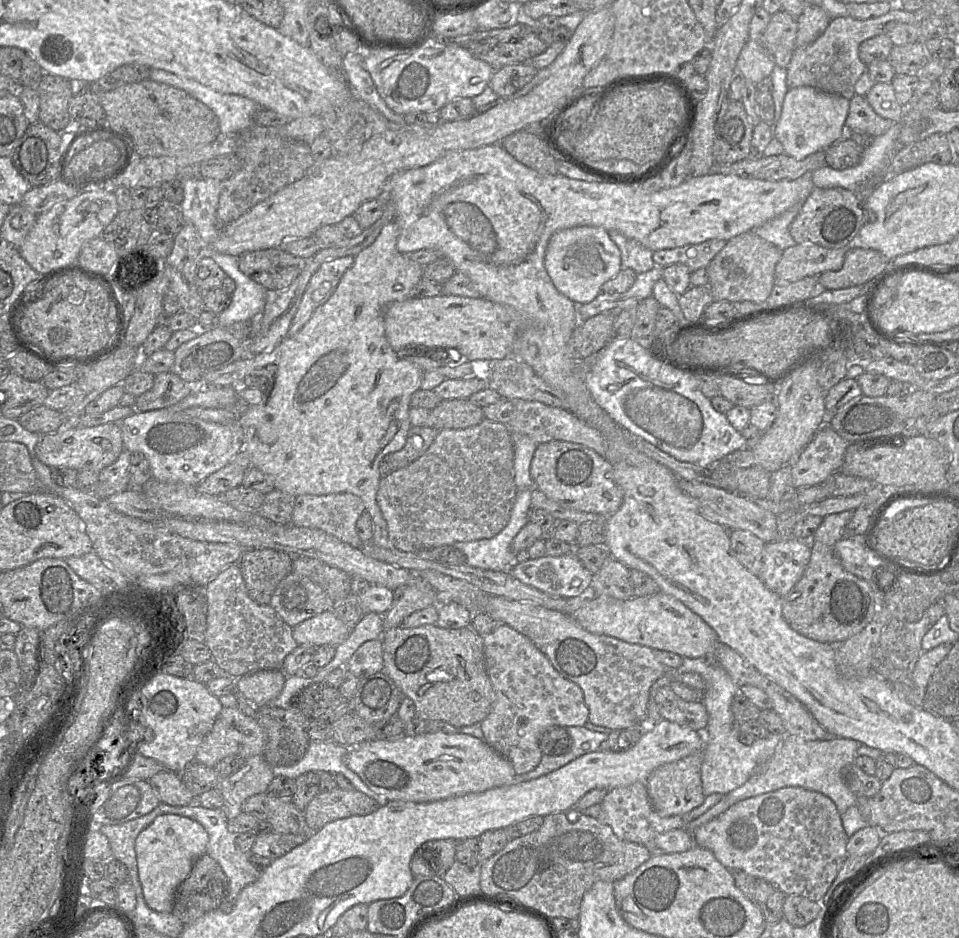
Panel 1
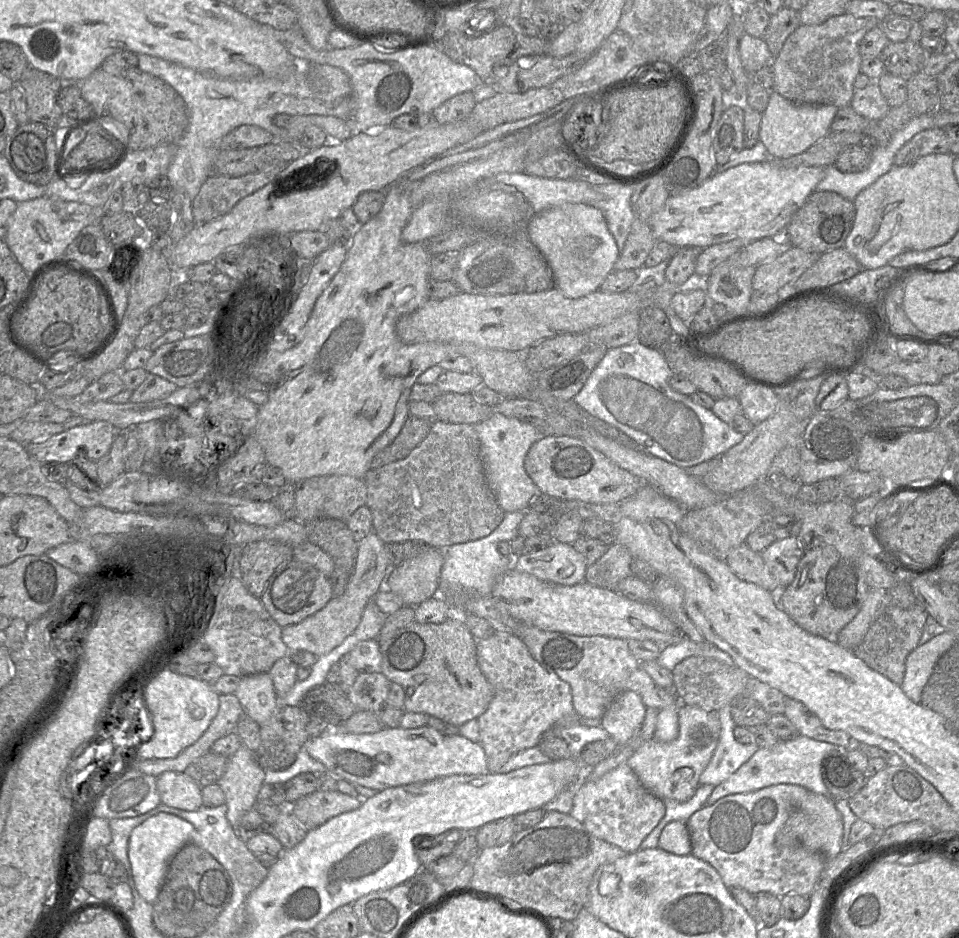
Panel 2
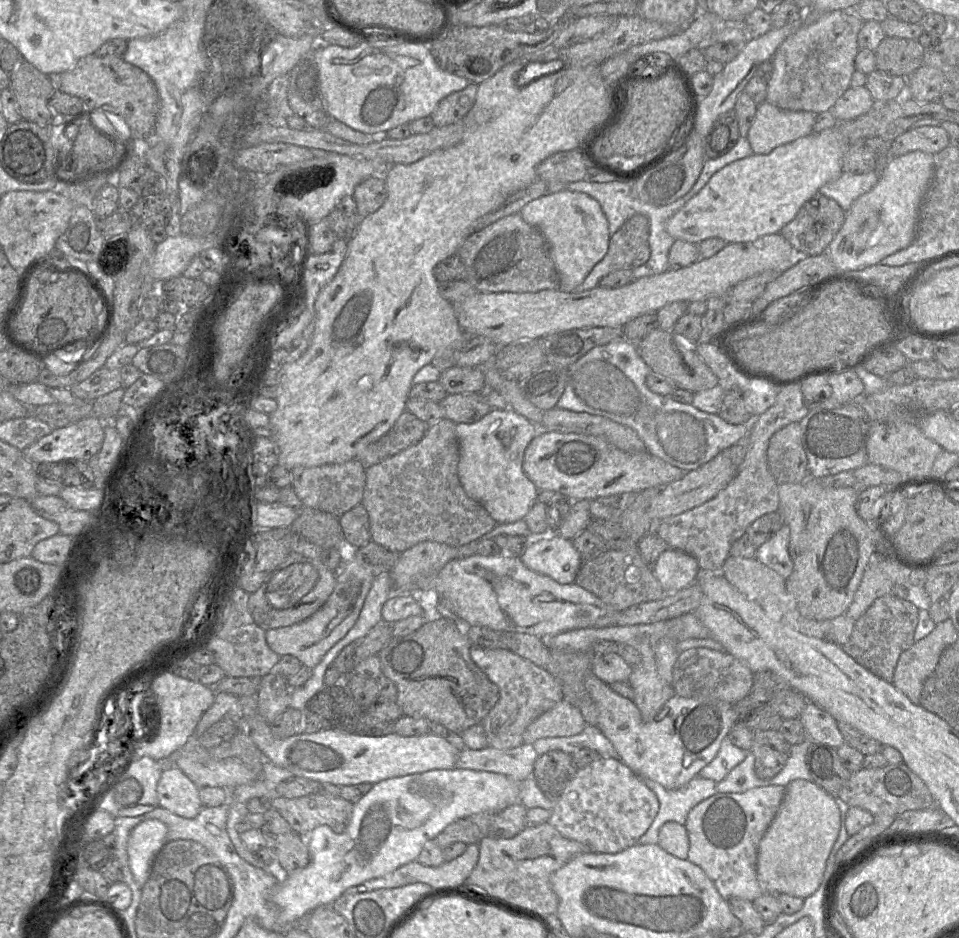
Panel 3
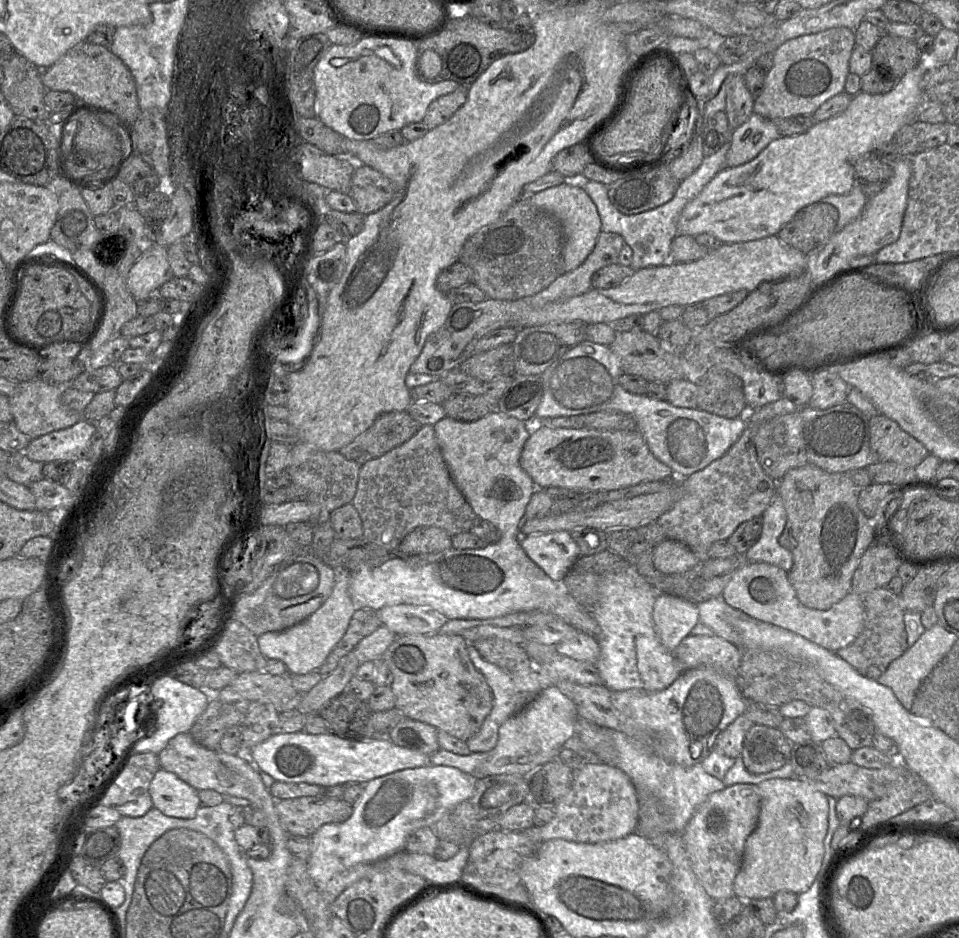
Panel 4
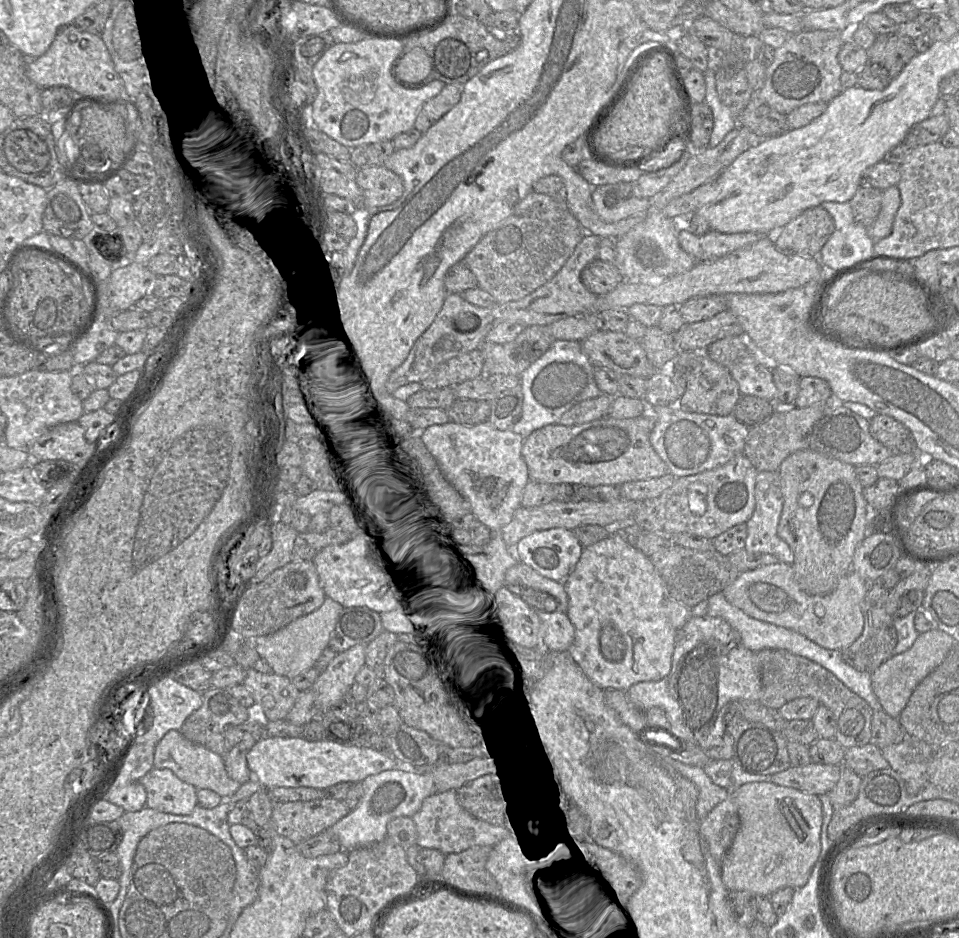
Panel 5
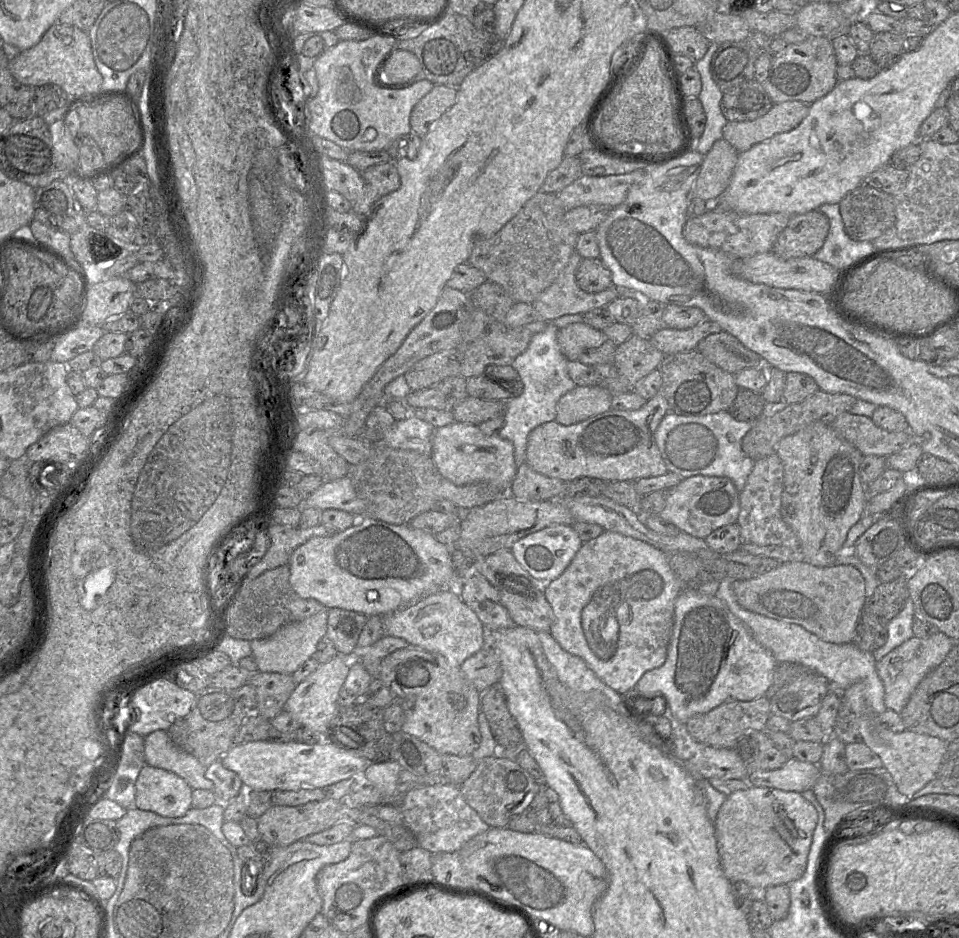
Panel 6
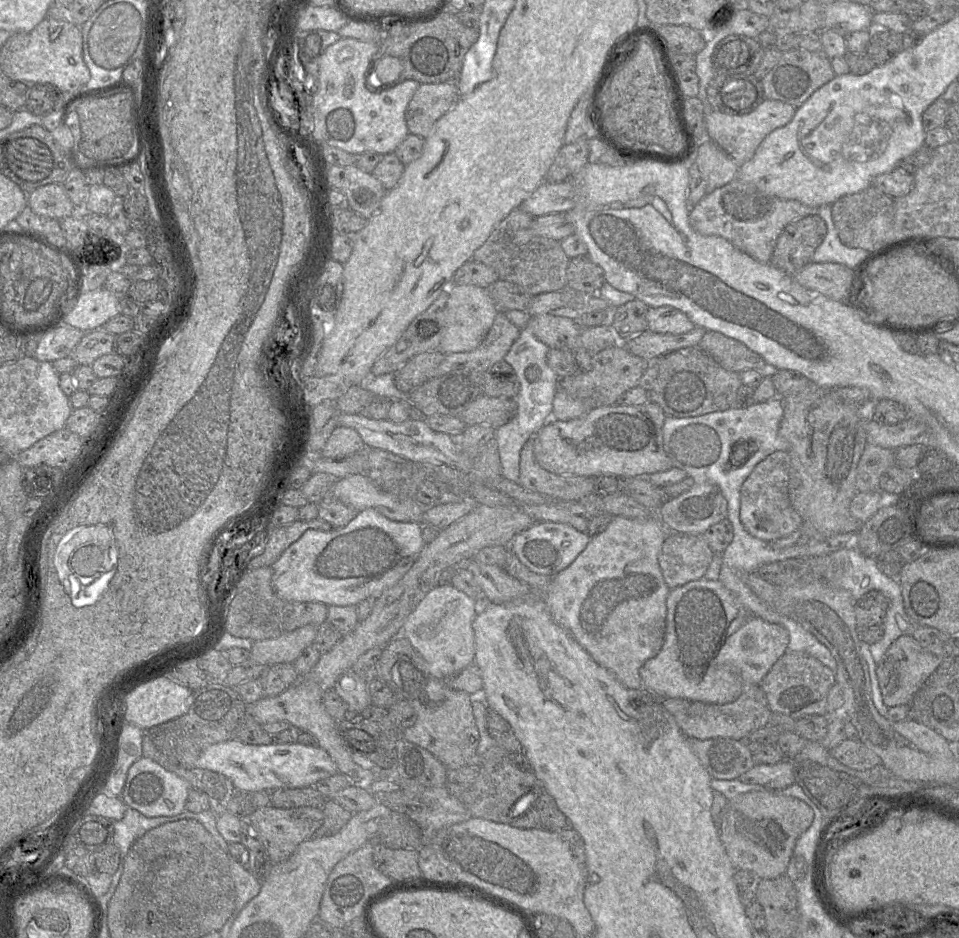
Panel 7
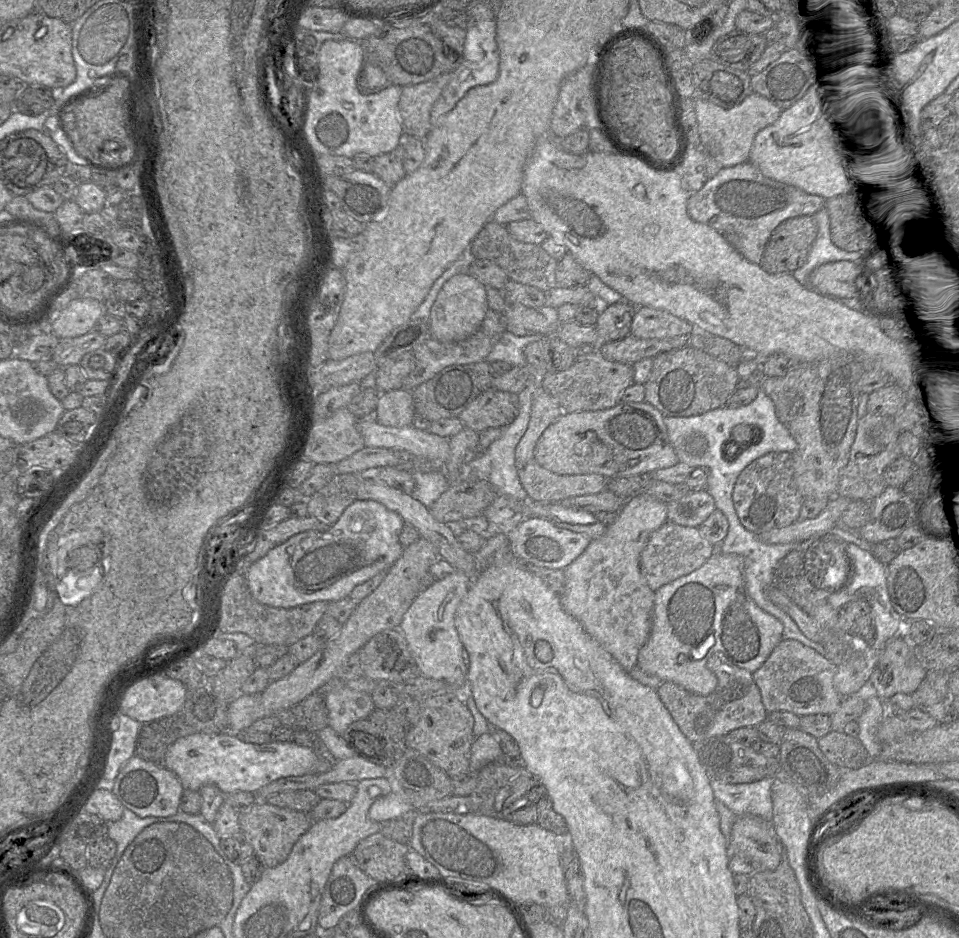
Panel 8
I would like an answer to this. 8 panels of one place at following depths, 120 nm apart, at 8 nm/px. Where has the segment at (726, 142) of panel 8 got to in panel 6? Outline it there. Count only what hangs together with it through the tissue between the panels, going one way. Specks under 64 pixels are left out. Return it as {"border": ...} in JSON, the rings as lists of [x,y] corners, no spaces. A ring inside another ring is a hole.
{"border":[[[785,101],[774,104],[765,115],[751,121],[728,121],[722,130],[722,138],[738,153],[797,127],[807,116],[809,105],[801,101]]]}

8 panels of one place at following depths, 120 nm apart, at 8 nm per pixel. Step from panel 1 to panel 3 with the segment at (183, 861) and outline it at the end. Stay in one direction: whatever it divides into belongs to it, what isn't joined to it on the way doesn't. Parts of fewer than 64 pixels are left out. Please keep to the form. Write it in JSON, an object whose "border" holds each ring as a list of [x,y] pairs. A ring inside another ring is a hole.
{"border":[[[157,819],[143,821],[132,830],[128,840],[128,857],[139,886],[146,883],[157,853],[166,844],[167,832],[167,826]]]}

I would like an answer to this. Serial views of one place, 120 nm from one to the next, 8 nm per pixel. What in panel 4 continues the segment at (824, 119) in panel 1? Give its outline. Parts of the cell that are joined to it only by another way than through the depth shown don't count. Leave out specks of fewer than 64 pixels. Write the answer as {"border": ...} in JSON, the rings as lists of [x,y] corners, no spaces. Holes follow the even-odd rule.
{"border":[[[752,113],[739,127],[734,129],[729,141],[730,147],[726,157],[726,167],[735,167],[754,159],[771,141],[781,137],[774,121],[759,114]]]}

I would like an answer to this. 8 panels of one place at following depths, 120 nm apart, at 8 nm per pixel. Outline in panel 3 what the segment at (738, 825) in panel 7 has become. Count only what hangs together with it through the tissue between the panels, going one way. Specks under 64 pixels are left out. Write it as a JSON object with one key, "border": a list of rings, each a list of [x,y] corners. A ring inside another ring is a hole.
{"border":[[[796,779],[785,787],[785,795],[757,854],[757,880],[764,893],[788,894],[802,899],[820,886],[829,854],[840,831],[840,810],[835,796],[813,781]]]}

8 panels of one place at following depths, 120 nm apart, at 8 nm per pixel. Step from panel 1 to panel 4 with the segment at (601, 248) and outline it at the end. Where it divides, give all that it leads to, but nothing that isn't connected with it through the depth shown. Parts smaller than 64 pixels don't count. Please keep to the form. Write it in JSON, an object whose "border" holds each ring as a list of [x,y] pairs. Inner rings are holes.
{"border":[[[563,183],[527,197],[533,205],[552,214],[560,223],[564,238],[564,271],[572,271],[579,267],[594,249],[601,233],[601,219],[590,196],[581,187]]]}

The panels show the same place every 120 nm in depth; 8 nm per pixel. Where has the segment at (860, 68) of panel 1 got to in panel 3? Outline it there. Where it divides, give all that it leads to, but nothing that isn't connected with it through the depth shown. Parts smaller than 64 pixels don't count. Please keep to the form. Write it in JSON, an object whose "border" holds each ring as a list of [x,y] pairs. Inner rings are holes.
{"border":[[[835,10],[819,14],[790,35],[773,55],[773,72],[767,82],[765,101],[789,111],[810,111],[819,114],[831,110],[835,102],[850,88],[851,77],[855,71],[855,57],[860,50],[858,33],[863,22],[853,11]]]}

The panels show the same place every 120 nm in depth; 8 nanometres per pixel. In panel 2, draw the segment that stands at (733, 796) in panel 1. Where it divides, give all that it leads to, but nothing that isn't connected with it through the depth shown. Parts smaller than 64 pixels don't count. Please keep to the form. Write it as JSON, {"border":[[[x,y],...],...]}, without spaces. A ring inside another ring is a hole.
{"border":[[[802,735],[793,740],[779,741],[769,748],[759,748],[727,780],[714,787],[705,806],[710,806],[731,794],[753,792],[777,784],[799,785],[805,787],[809,792],[829,796],[828,789],[822,779],[821,764],[823,759],[836,749],[839,748],[834,744]]]}

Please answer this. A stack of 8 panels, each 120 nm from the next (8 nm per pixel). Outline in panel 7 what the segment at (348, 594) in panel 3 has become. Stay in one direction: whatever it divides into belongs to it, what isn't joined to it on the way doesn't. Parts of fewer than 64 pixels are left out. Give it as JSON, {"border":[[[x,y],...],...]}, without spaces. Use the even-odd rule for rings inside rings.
{"border":[[[306,625],[278,637],[254,641],[251,660],[264,666],[293,663],[314,642],[318,626]]]}

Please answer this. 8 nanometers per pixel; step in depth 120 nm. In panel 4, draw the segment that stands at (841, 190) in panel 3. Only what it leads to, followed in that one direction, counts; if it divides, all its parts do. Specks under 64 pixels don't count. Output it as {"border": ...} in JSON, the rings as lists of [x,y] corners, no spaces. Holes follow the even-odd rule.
{"border":[[[856,183],[851,191],[845,195],[829,195],[821,199],[820,202],[830,204],[838,210],[836,232],[856,220],[865,207],[868,199],[862,184],[868,183]]]}

